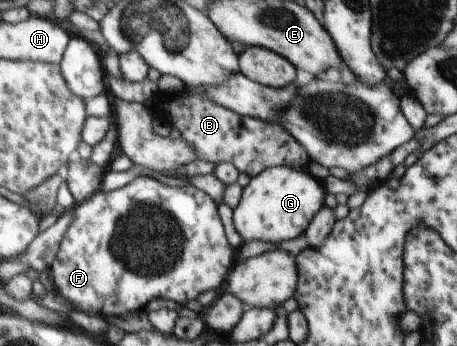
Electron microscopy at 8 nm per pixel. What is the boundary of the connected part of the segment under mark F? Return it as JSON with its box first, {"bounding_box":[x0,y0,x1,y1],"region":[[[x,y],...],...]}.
{"bounding_box":[49,177,237,318],"region":[[[137,177],[123,188],[108,193],[102,192],[97,198],[92,198],[79,206],[74,206],[72,214],[72,223],[63,235],[56,259],[51,263],[49,271],[54,281],[55,290],[70,303],[71,308],[85,312],[90,316],[101,316],[103,318],[106,318],[106,316],[125,316],[143,310],[148,302],[157,300],[157,298],[167,298],[167,300],[173,300],[177,304],[196,301],[199,294],[224,286],[229,272],[235,265],[237,251],[227,240],[224,224],[218,213],[218,205],[211,196],[193,185],[176,188],[163,184],[152,177]]]}

